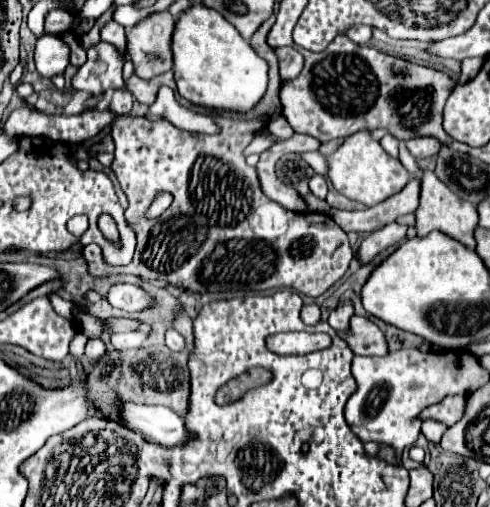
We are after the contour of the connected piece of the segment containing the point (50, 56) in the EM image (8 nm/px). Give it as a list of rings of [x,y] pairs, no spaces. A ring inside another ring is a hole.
[[[43,35],[35,47],[35,67],[41,77],[63,75],[69,65],[69,47],[59,35]]]

